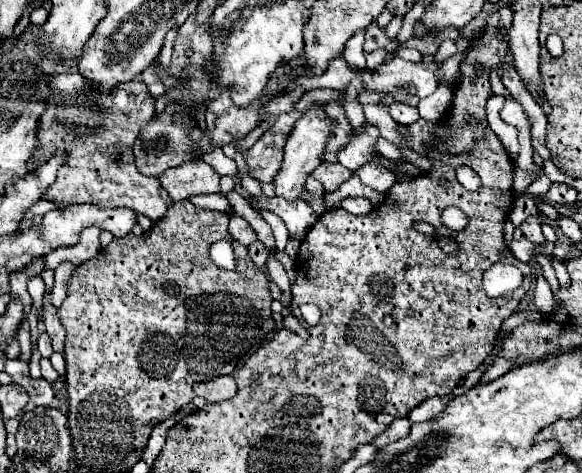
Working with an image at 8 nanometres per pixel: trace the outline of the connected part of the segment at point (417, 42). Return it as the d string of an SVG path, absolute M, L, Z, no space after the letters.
M443 30L441 34L427 34L422 38L413 36L408 42L401 44L401 46L417 49L423 56L429 56L429 54L435 54L435 52L437 52L439 44L441 44L445 38L457 40L457 36L459 36L457 30Z

